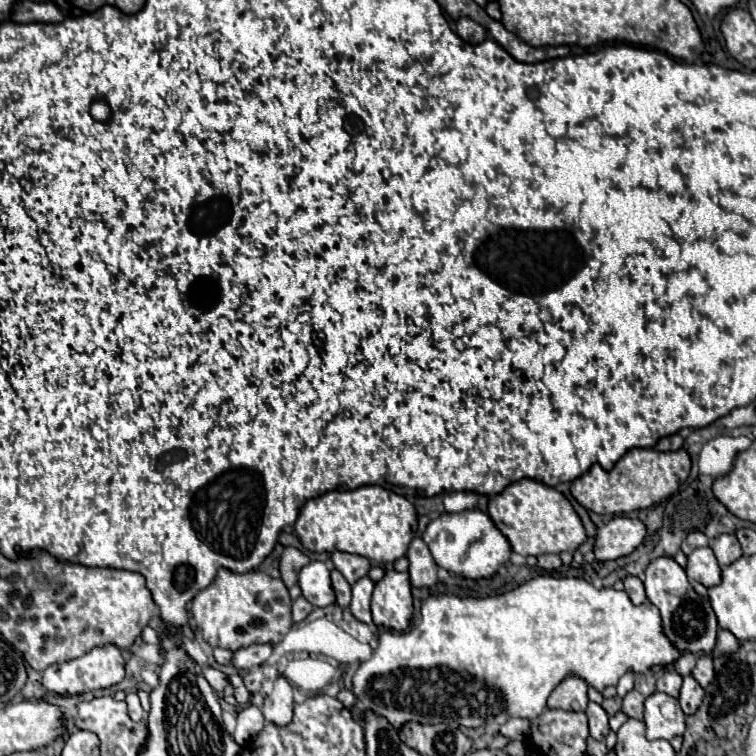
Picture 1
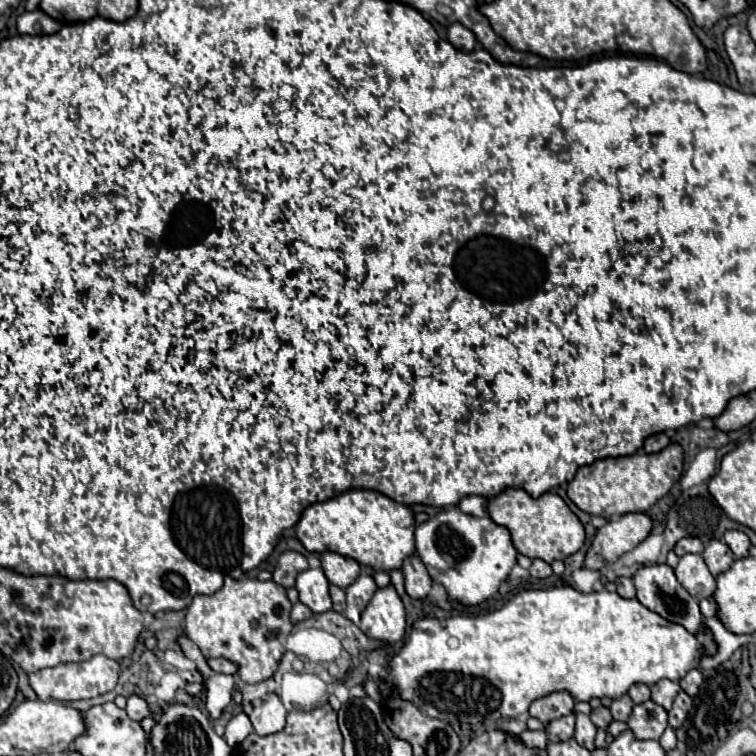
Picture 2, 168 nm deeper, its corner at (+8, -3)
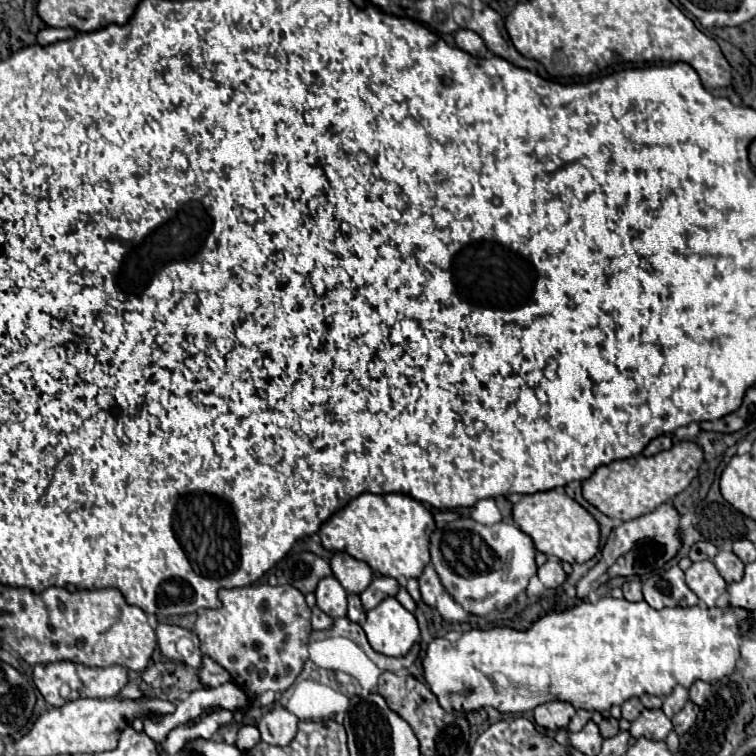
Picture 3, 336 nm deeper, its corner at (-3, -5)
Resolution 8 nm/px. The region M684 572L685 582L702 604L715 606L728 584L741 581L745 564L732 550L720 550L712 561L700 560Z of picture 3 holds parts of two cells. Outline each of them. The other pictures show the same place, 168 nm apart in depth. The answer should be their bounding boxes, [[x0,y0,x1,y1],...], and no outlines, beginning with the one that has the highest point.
[[712,550,745,585],[684,560,727,607]]

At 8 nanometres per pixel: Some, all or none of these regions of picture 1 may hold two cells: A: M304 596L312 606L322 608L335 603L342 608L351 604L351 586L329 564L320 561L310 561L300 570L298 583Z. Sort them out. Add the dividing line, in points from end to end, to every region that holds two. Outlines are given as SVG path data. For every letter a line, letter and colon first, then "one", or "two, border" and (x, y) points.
A: two, border (331, 568), (330, 580), (335, 602)

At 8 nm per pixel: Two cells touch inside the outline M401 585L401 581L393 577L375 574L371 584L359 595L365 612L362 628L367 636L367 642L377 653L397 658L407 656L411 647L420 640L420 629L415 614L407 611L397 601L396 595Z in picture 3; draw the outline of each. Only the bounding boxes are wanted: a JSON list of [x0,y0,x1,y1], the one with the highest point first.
[[359,574,401,612],[362,597,420,657]]

